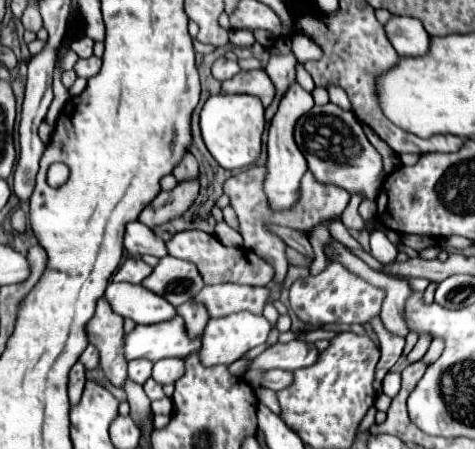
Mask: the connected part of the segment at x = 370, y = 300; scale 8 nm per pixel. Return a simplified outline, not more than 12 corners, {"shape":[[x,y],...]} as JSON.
{"shape":[[330,261],[296,279],[290,309],[312,327],[366,325],[386,293]]}

